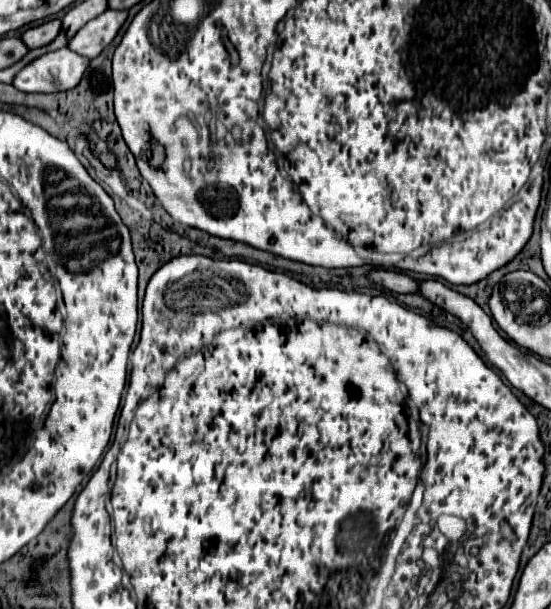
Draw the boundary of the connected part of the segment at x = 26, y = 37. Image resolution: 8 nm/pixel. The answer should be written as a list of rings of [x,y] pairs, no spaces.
[[[52,19],[52,21],[46,21],[42,25],[36,25],[36,27],[30,27],[28,31],[24,31],[22,41],[26,43],[28,49],[44,47],[50,41],[56,39],[56,35],[58,35],[60,29],[62,29],[62,21],[60,19]]]

